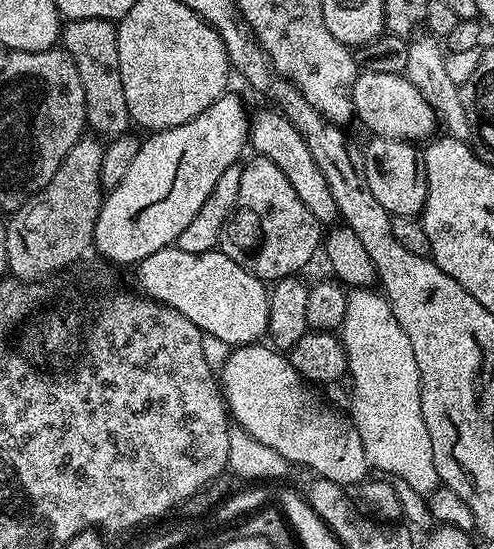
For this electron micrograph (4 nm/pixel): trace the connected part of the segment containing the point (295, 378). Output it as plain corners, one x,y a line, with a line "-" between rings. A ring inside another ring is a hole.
265,343
236,346
220,366
219,384
230,418
294,466
306,465
322,477
322,482
346,487
357,487
370,476
371,466
352,420
324,405
291,367
284,352

